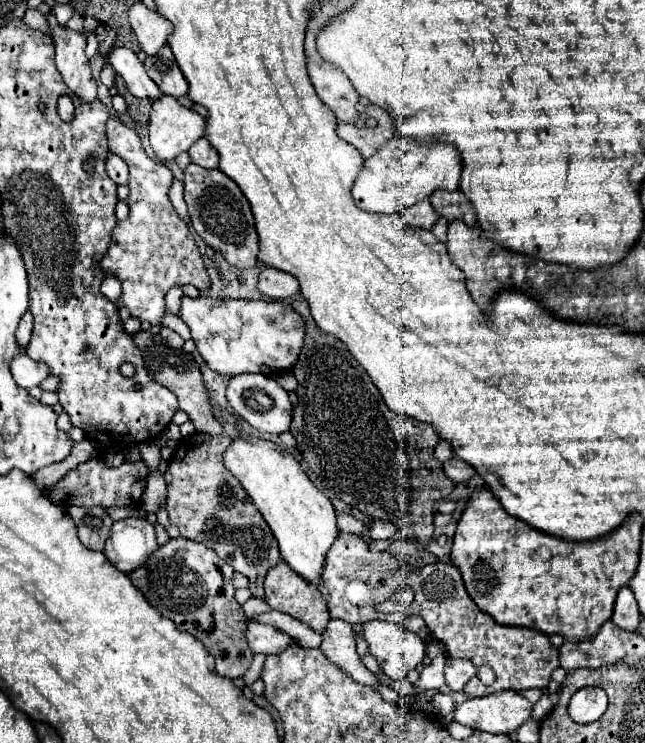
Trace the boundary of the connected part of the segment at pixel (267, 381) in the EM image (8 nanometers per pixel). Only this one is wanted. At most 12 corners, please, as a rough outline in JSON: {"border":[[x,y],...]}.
{"border":[[273,376],[227,386],[235,414],[267,434],[289,430],[293,406]]}

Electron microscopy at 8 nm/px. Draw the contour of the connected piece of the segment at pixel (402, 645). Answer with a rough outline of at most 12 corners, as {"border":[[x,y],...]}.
{"border":[[393,622],[363,624],[369,654],[391,680],[425,656],[423,640]]}

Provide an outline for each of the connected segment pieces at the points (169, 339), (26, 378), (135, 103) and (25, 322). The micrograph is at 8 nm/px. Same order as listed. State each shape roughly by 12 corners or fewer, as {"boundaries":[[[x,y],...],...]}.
{"boundaries":[[[161,328],[161,336],[173,348],[183,346],[181,338],[171,328]],[[17,354],[11,374],[17,386],[29,390],[49,376],[49,368]],[[117,78],[115,86],[127,100],[127,114],[133,122],[147,126],[151,100],[137,100],[127,94]],[[25,312],[19,328],[17,342],[25,350],[33,330],[33,316]]]}

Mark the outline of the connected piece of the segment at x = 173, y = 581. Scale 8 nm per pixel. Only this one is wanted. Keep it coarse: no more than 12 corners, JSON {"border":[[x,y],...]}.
{"border":[[173,538],[129,578],[239,678],[253,652],[233,570]]}

